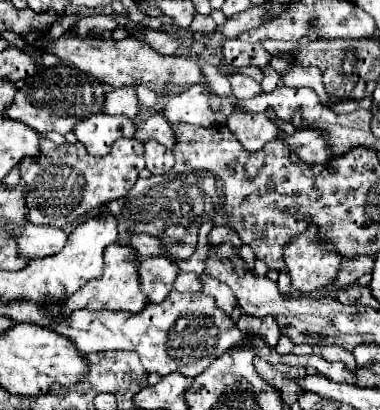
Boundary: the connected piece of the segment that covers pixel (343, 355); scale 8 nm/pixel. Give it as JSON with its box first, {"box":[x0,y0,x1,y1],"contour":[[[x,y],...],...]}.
{"box":[322,346,356,370],"contour":[[[322,346],[322,358],[326,362],[344,362],[344,366],[348,366],[348,370],[356,370],[352,352],[348,352],[340,346]]]}

